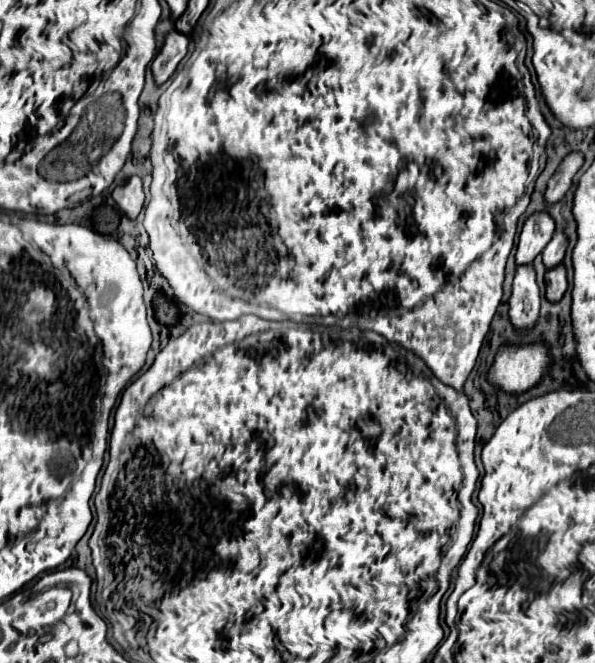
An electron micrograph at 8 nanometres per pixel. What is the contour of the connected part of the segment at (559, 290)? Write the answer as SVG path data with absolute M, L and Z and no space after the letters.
M560 263L558 267L548 269L546 273L546 297L550 301L560 301L562 295L568 289L568 281L566 281L566 265Z

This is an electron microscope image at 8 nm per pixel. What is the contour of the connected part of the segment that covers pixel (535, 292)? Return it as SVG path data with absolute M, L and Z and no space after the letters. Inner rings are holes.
M532 263L518 267L512 297L510 297L510 321L518 329L530 329L538 319L540 289L536 283L536 269Z

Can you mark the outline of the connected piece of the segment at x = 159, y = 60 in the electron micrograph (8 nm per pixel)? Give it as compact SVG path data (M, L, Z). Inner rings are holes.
M172 29L166 39L162 49L158 51L156 59L152 61L152 73L154 73L154 81L156 85L162 85L164 81L170 79L170 75L176 71L178 63L184 59L184 55L188 53L188 37L176 29Z

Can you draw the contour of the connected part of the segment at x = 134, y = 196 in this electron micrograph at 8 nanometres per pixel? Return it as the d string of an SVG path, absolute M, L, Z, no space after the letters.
M138 175L128 177L122 185L118 185L112 191L114 201L118 203L118 207L130 217L138 217L138 213L142 211L142 203L144 203L144 191L142 191L142 179Z

